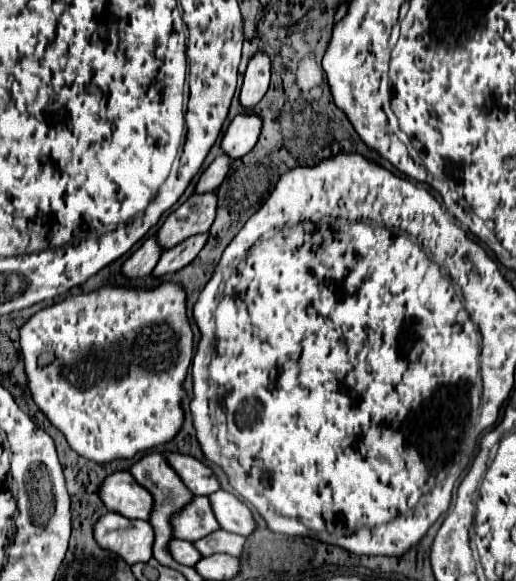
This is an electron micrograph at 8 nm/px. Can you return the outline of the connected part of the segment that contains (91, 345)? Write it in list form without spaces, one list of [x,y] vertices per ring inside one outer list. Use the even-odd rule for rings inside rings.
[[[163,282],[161,286],[153,288],[153,290],[127,290],[127,288],[101,288],[97,292],[91,294],[81,294],[81,296],[73,296],[67,298],[55,306],[49,306],[41,312],[37,312],[23,328],[21,328],[21,356],[25,362],[25,372],[29,378],[29,388],[33,394],[35,404],[47,414],[47,418],[53,422],[55,428],[59,428],[69,446],[89,458],[95,460],[99,464],[111,462],[113,458],[133,458],[137,452],[159,446],[167,440],[171,440],[181,424],[183,424],[183,410],[181,410],[181,398],[183,398],[183,390],[181,390],[181,382],[185,380],[187,368],[191,364],[193,358],[193,332],[189,328],[187,316],[185,316],[185,292],[179,284],[171,284],[171,282]],[[141,334],[141,352],[135,350],[135,356],[131,354],[131,346],[137,340],[137,336]]]

